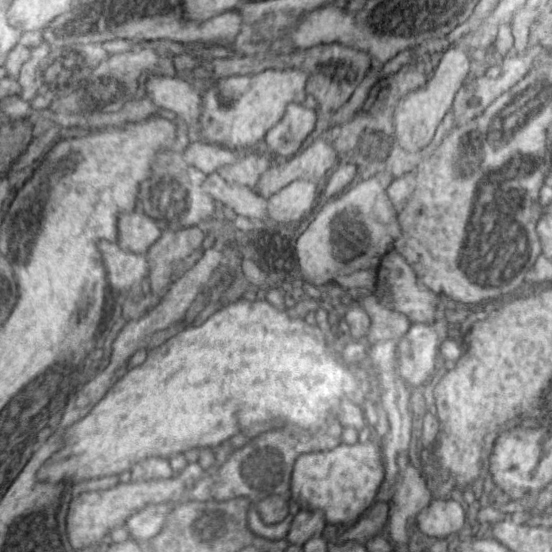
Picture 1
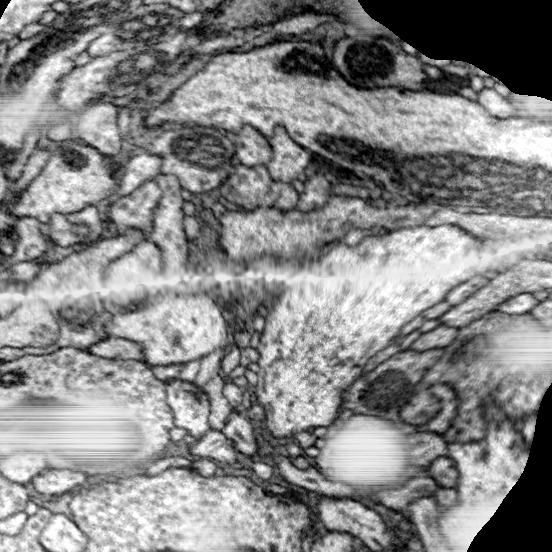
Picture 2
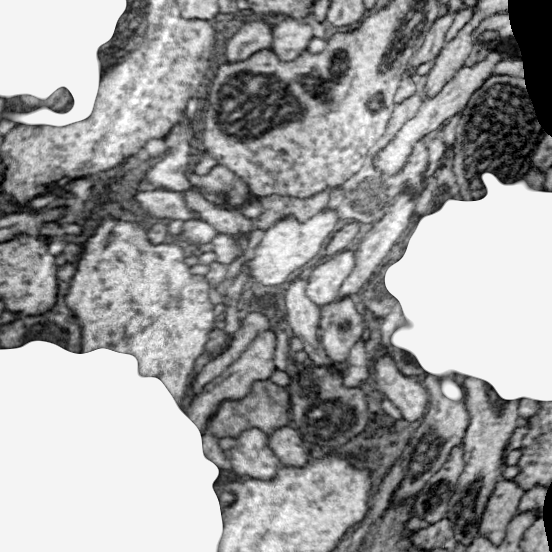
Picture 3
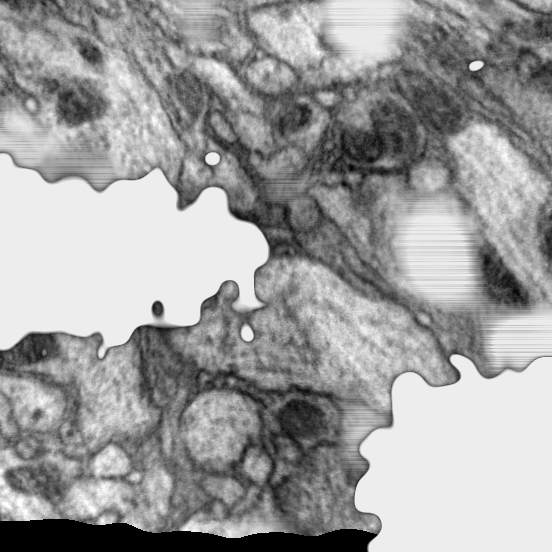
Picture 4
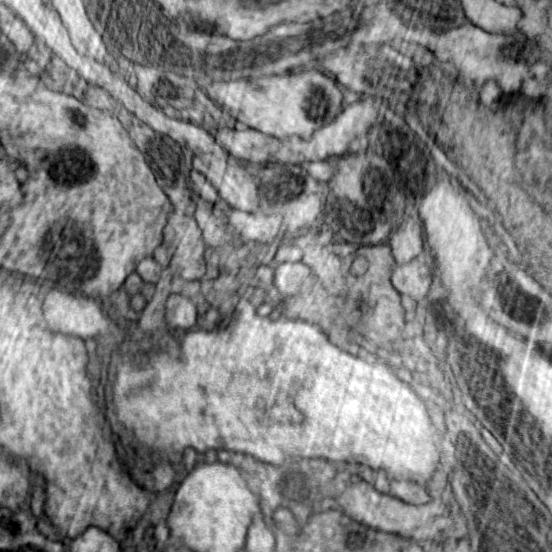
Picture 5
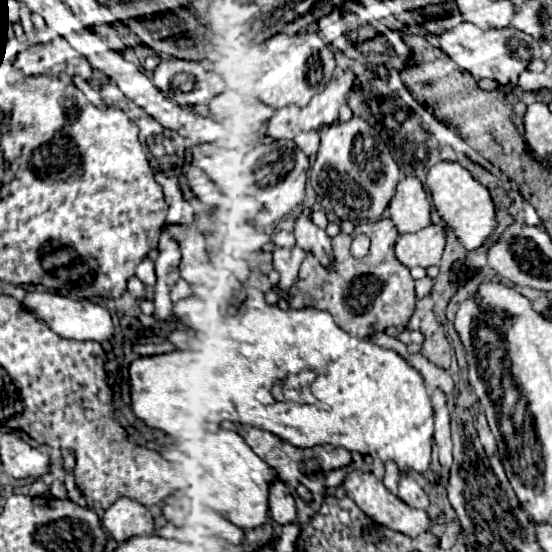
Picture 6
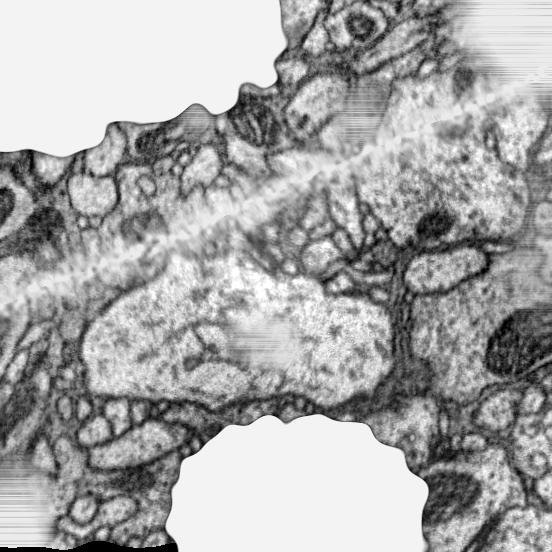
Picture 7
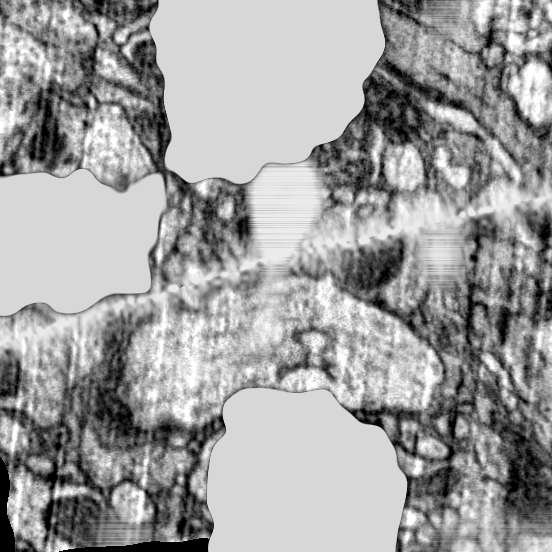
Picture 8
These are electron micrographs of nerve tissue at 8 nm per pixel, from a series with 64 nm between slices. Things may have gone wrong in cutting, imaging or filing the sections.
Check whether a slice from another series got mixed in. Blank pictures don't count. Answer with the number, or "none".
none

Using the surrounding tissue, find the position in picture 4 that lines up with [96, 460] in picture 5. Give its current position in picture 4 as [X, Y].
[123, 384]

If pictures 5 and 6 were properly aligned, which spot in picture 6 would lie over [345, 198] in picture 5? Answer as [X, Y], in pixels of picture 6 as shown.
[335, 172]

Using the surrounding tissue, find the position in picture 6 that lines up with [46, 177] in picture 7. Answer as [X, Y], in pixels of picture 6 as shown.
[469, 222]

